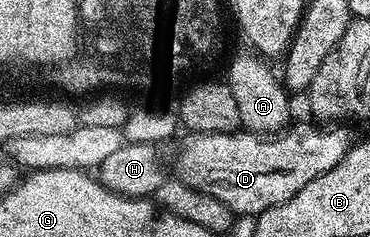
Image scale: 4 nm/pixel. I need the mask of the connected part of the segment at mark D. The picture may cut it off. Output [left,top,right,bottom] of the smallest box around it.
[177,122,352,217]

